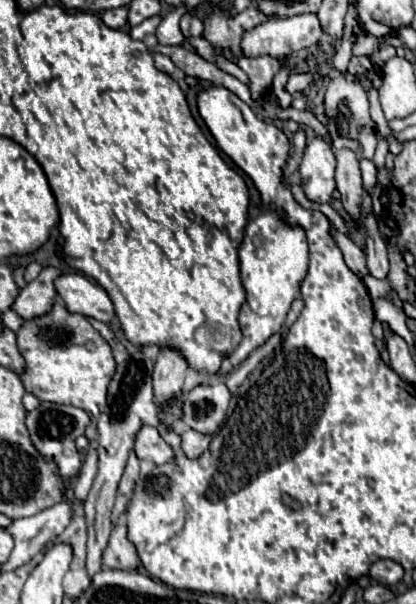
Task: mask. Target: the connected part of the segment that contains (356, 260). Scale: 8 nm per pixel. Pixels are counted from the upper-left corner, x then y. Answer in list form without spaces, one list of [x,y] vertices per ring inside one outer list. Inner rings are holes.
[[[333,232],[333,236],[337,238],[337,246],[341,246],[341,252],[343,252],[343,258],[347,262],[347,266],[361,278],[365,278],[369,274],[369,268],[367,268],[367,258],[365,258],[365,252],[355,246],[347,236],[339,234],[339,232]]]

